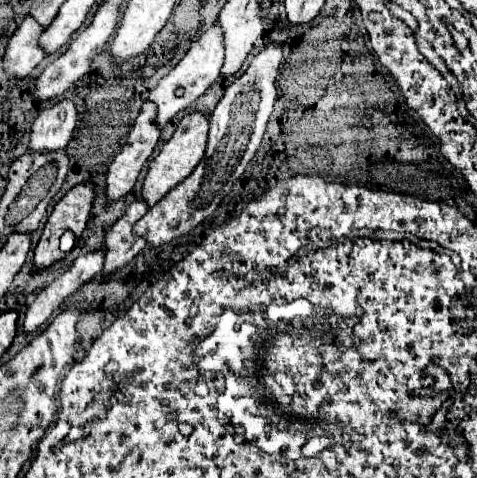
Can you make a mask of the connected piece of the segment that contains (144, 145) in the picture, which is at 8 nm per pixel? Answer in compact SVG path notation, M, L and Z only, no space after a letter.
M144 101L142 111L136 117L136 123L128 135L126 145L110 163L108 173L106 173L108 203L122 199L126 193L132 191L140 169L152 155L152 151L160 139L160 131L162 131L162 129L158 129L158 125L154 125L156 111L158 109L152 101Z

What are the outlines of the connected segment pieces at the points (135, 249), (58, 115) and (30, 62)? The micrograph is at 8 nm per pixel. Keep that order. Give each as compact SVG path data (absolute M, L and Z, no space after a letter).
M136 199L130 203L126 213L114 223L114 227L106 233L104 245L104 275L110 275L116 269L122 269L134 255L138 255L146 247L146 239L132 233L132 227L138 219L142 219L148 211L148 205L144 199Z
M62 99L52 107L40 109L34 125L32 125L32 151L52 151L68 145L74 125L78 119L76 103L70 99Z
M26 17L22 25L14 31L6 55L4 55L4 67L12 77L26 79L32 75L32 71L38 67L38 63L46 57L40 35L44 33L42 25L34 21L34 17Z

